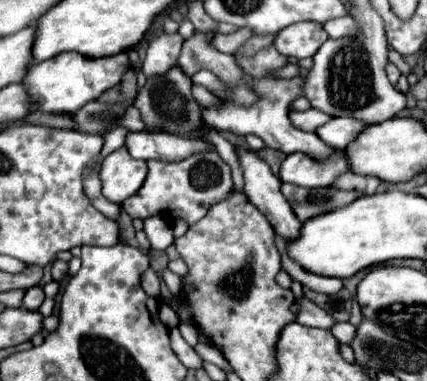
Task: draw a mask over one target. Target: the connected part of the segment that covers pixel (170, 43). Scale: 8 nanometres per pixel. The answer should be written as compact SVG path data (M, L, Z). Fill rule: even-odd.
M161 32L159 36L155 36L155 40L149 42L147 56L143 60L143 74L157 76L157 74L163 74L169 68L173 68L179 58L181 44L183 44L181 34Z

